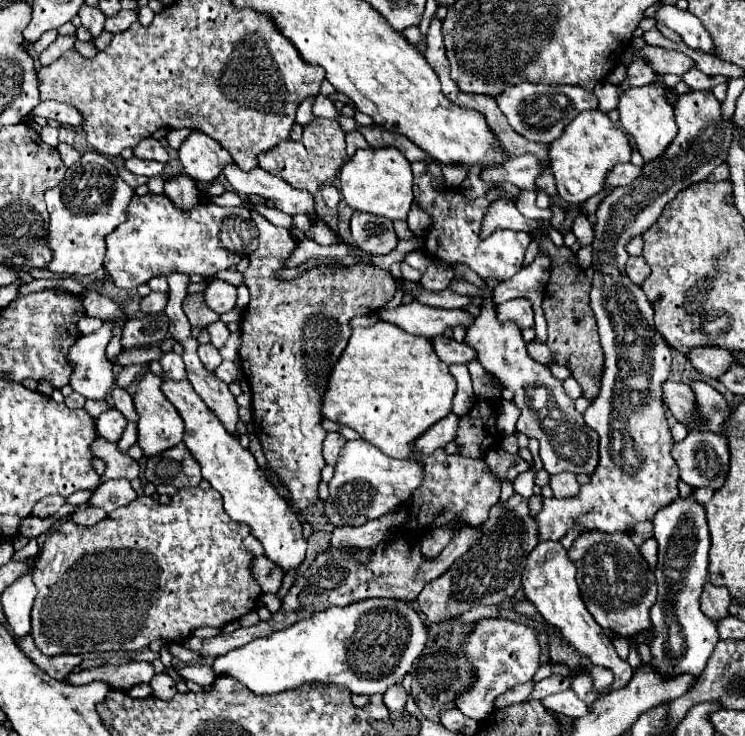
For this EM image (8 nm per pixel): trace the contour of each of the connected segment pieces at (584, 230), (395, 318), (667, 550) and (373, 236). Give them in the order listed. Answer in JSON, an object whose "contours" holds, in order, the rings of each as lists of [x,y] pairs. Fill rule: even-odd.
{"contours":[[[[579,214],[575,218],[575,222],[573,222],[573,234],[577,236],[577,242],[581,246],[587,246],[587,244],[593,242],[593,228],[591,228],[591,224],[589,224],[589,220],[587,220],[585,214]]],[[[417,300],[409,304],[401,304],[391,310],[377,312],[377,318],[389,324],[399,326],[401,330],[417,336],[433,338],[435,334],[445,334],[447,328],[463,324],[465,328],[475,318],[465,310],[445,310],[445,308],[431,308]]],[[[693,494],[687,498],[679,496],[671,504],[657,510],[653,526],[655,540],[659,542],[659,564],[655,568],[659,596],[651,608],[651,622],[655,634],[655,640],[649,646],[653,654],[651,666],[665,676],[681,672],[701,674],[719,640],[717,626],[709,622],[709,618],[705,618],[699,608],[699,598],[707,582],[707,554],[711,544],[705,506],[697,502]]],[[[353,212],[351,236],[355,244],[369,254],[389,254],[399,242],[391,220],[367,212]]]]}

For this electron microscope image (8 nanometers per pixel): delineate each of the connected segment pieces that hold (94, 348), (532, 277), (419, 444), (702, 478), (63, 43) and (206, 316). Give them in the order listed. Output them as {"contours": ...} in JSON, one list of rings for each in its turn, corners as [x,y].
{"contours":[[[[103,324],[95,334],[79,336],[77,342],[69,348],[67,362],[73,366],[69,386],[89,400],[103,400],[113,390],[113,366],[105,356],[105,346],[111,340],[111,336],[113,336],[113,326]]],[[[539,252],[539,256],[529,264],[523,266],[513,278],[501,282],[495,292],[495,304],[501,304],[515,298],[529,298],[535,312],[541,310],[543,292],[549,282],[549,270],[551,270],[551,258],[547,252]]],[[[451,412],[447,414],[443,420],[439,420],[437,424],[431,426],[431,430],[427,430],[415,444],[413,444],[413,452],[419,454],[431,454],[437,448],[443,448],[447,442],[453,440],[453,434],[457,434],[457,422],[459,418]]],[[[691,432],[673,446],[681,480],[691,488],[721,488],[729,472],[727,438],[709,432]]],[[[57,36],[57,40],[39,56],[39,62],[41,62],[41,66],[49,66],[49,64],[53,64],[63,52],[67,52],[67,50],[71,50],[73,48],[73,44],[75,44],[75,36]]],[[[203,292],[189,294],[189,296],[183,300],[183,312],[185,312],[185,316],[189,318],[191,326],[209,326],[209,324],[213,324],[213,322],[219,320],[219,314],[215,314],[215,312],[205,304]]]]}

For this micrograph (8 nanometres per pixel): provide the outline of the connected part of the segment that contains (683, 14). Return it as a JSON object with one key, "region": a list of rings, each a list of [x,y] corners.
{"region":[[[665,4],[657,10],[655,18],[659,22],[663,22],[667,28],[675,30],[689,48],[717,56],[711,34],[705,30],[705,26],[693,14],[689,14],[689,10],[679,10],[673,4]]]}

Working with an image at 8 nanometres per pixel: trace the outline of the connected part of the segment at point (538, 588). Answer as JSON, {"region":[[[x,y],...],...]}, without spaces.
{"region":[[[539,542],[533,552],[527,556],[527,562],[525,562],[525,568],[521,572],[521,584],[523,584],[523,590],[527,594],[527,598],[537,606],[539,614],[555,628],[559,628],[561,636],[565,638],[567,644],[575,646],[581,654],[585,654],[595,666],[603,666],[603,668],[611,668],[613,674],[615,674],[615,682],[609,690],[605,692],[595,692],[591,686],[593,686],[593,680],[585,674],[585,672],[577,672],[573,676],[573,682],[571,682],[571,688],[575,690],[575,694],[585,700],[589,704],[589,708],[593,706],[595,700],[603,698],[607,692],[615,690],[615,688],[621,688],[625,686],[631,676],[633,676],[633,668],[621,660],[609,640],[609,636],[605,634],[605,630],[601,630],[601,626],[597,626],[597,622],[593,622],[593,616],[589,614],[589,610],[585,608],[583,600],[581,600],[581,594],[579,594],[579,586],[575,582],[575,564],[569,560],[567,556],[567,550],[561,546],[561,542]]]}

